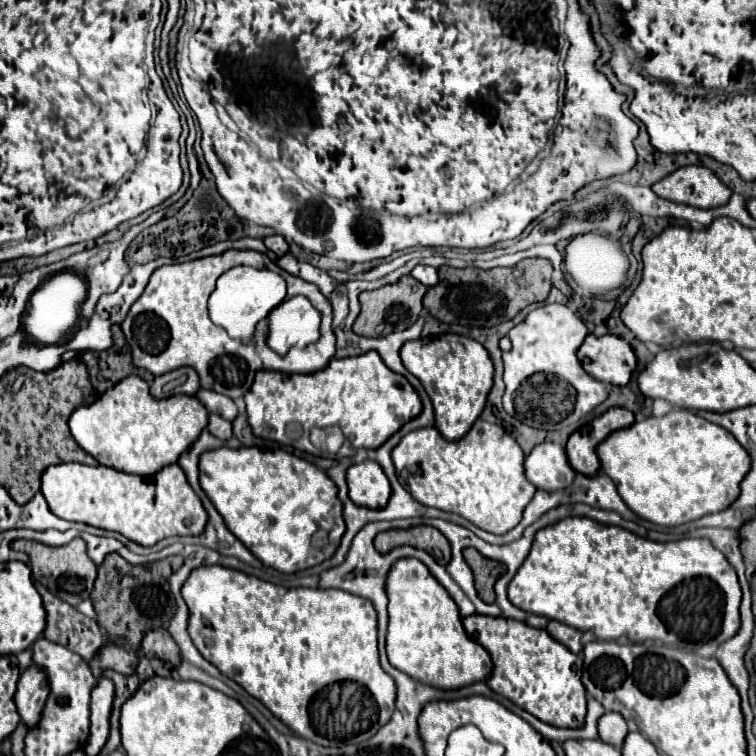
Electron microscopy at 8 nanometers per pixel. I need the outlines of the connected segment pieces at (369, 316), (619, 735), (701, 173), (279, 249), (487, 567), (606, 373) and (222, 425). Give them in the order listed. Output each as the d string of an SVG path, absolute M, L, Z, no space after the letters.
M405 275L395 285L385 285L381 289L361 293L359 295L361 313L353 325L353 331L357 335L365 335L365 337L383 337L383 335L393 333L395 329L411 327L421 313L421 299L423 299L425 291L427 291L425 285L417 283L411 275Z
M605 713L599 719L599 737L601 737L601 741L605 741L609 745L615 745L615 747L621 747L627 733L629 733L627 723L619 713Z
M701 165L681 167L669 177L657 181L651 189L663 199L693 205L699 209L725 205L725 201L729 201L731 197L731 189L723 185L711 169Z
M271 235L271 237L265 237L263 241L265 241L267 249L273 251L275 255L279 255L279 257L289 251L289 245L287 245L287 241L285 241L281 235Z
M473 547L463 549L463 557L465 557L467 565L469 565L471 571L473 571L475 589L477 589L479 597L481 597L485 603L495 603L493 585L495 585L495 581L497 581L499 575L501 575L501 569L499 569L497 561L487 559L487 557L481 557L481 553L477 553Z
M593 333L577 351L583 369L595 379L609 385L627 385L631 373L637 367L637 357L633 357L631 345L617 335L595 337Z
M209 415L209 425L207 425L207 429L209 429L209 433L211 435L215 435L217 439L231 439L231 423L229 421L225 421L223 417L219 417L219 415Z

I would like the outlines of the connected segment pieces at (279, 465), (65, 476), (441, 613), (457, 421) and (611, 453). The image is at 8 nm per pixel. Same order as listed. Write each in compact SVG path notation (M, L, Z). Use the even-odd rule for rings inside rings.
M245 446L237 449L221 447L201 455L201 487L223 515L229 531L245 543L245 547L267 567L281 573L295 573L331 559L345 533L345 521L341 515L341 501L337 497L337 485L331 477L313 463L287 453L283 449L267 449Z
M61 463L61 465L49 467L43 473L41 493L45 495L49 509L57 517L67 519L67 521L87 523L87 525L109 529L109 531L117 531L123 537L127 537L129 541L135 541L137 545L145 545L145 547L151 547L157 541L171 537L171 535L201 535L207 525L207 511L205 511L201 499L197 497L197 493L189 487L187 477L179 465L169 465L169 467L161 469L161 473L155 473L153 477L137 477L137 475L115 471L115 469L103 467L103 465L87 467L81 463Z
M401 559L393 569L389 571L389 583L387 583L387 593L389 593L389 629L387 629L387 657L393 667L399 671L407 673L415 681L421 681L425 685L443 689L443 691L453 691L467 687L477 681L489 679L493 671L493 661L489 653L473 639L463 629L461 615L457 603L449 597L449 593L439 585L439 581L429 573L429 569L419 561L419 559Z
M445 333L437 337L421 337L401 347L401 359L425 387L435 409L435 427L447 441L457 441L467 435L471 425L485 409L487 395L493 387L493 363L487 349L475 339Z
M671 411L663 417L647 417L645 421L635 421L629 429L611 433L597 447L597 455L601 459L601 471L613 479L621 499L629 505L629 509L641 519L665 527L683 525L729 507L735 497L739 497L739 483L751 469L749 453L727 429L709 423L689 411Z

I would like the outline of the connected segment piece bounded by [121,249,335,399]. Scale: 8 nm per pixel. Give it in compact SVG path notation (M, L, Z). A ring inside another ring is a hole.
M225 251L221 255L203 257L187 263L173 263L159 267L143 295L131 305L125 321L121 323L125 339L131 347L133 365L151 371L153 375L163 375L179 367L193 367L201 377L203 389L213 389L231 399L243 397L253 385L255 371L273 369L283 373L313 373L323 369L335 355L335 335L331 329L331 303L321 295L321 291L305 283L299 277L291 277L281 271L267 255L257 251ZM237 265L251 265L255 269L271 269L287 281L287 299L303 295L321 313L321 337L303 349L289 349L287 355L277 355L273 349L265 347L263 341L257 347L249 347L237 339L231 339L225 329L213 325L207 313L207 299L215 291L215 281Z

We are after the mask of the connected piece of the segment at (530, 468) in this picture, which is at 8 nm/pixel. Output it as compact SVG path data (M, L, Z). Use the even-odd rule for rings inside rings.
M541 443L527 455L525 475L537 489L557 491L567 489L573 483L575 469L561 443Z

